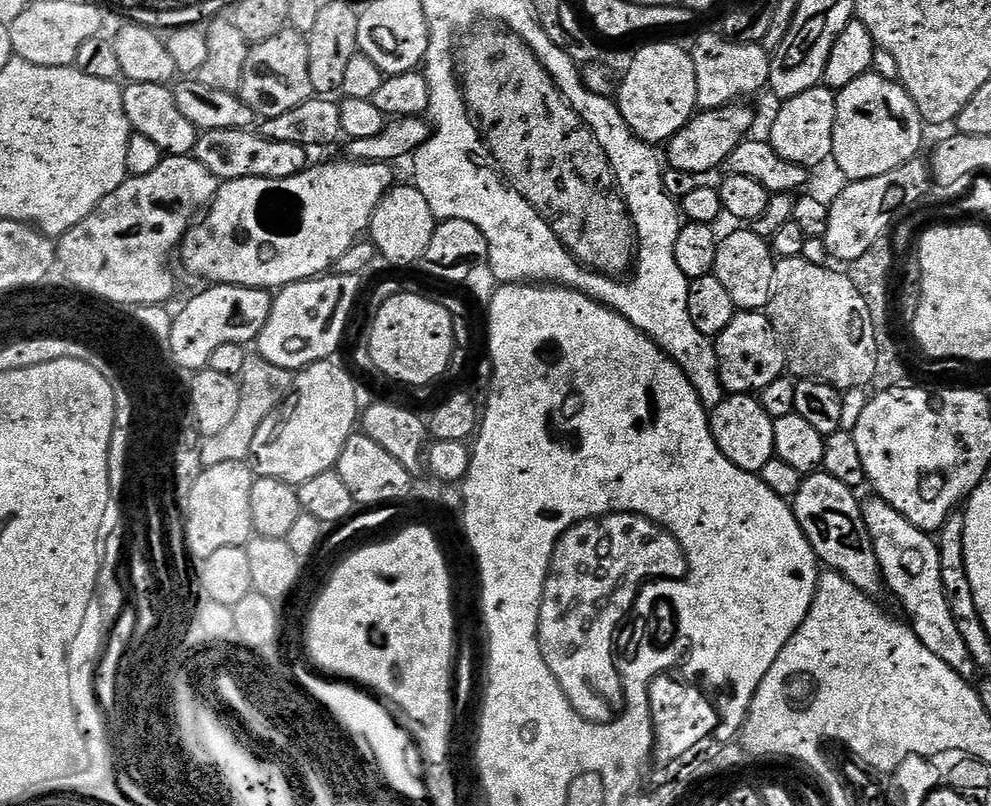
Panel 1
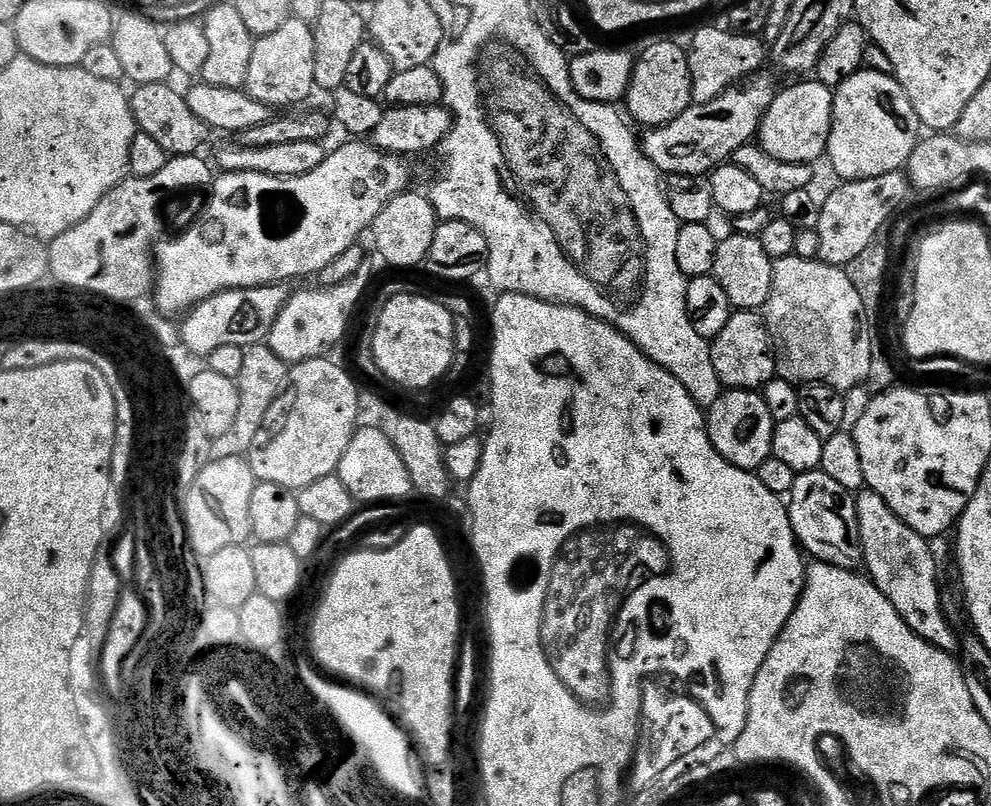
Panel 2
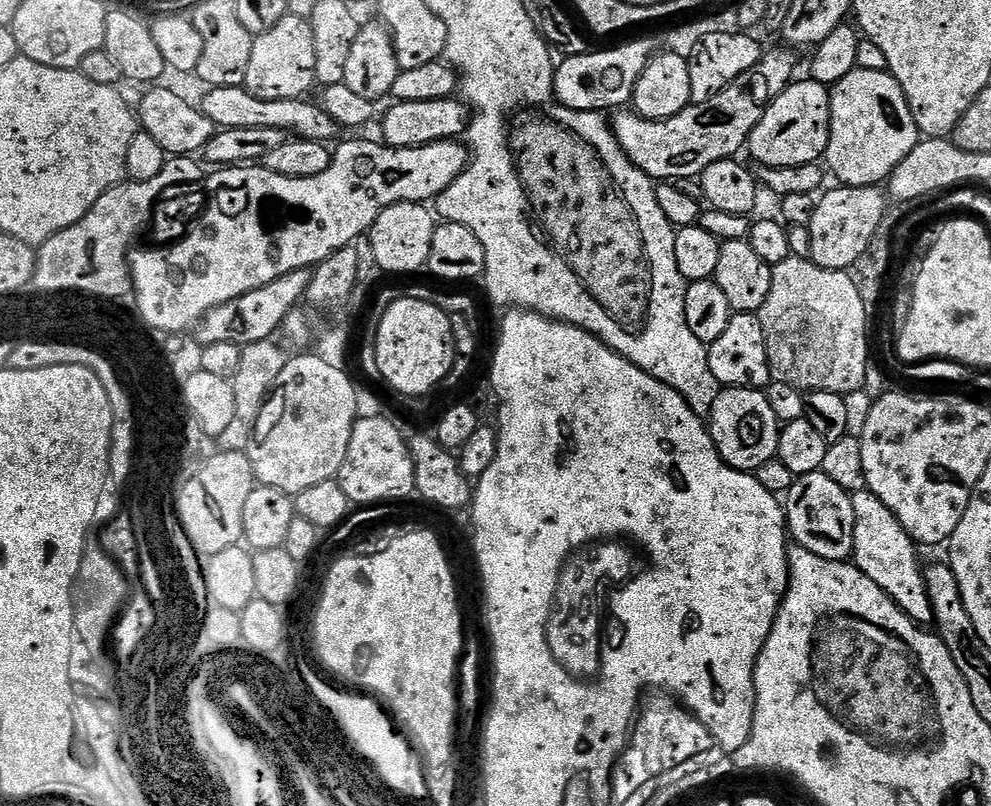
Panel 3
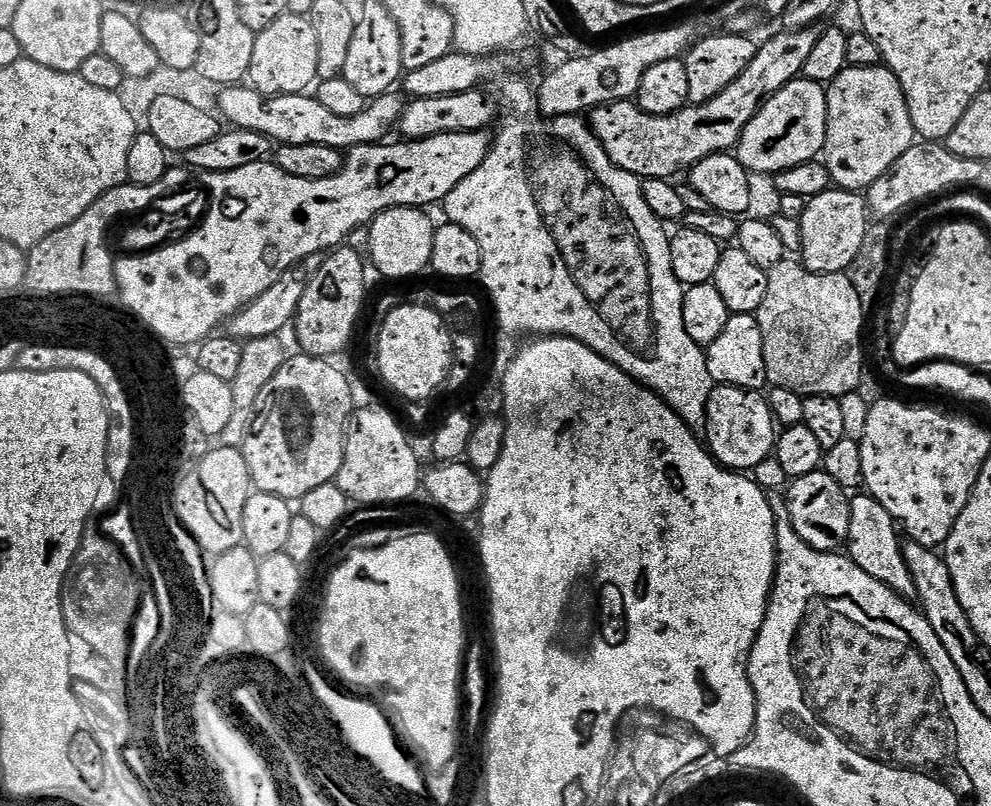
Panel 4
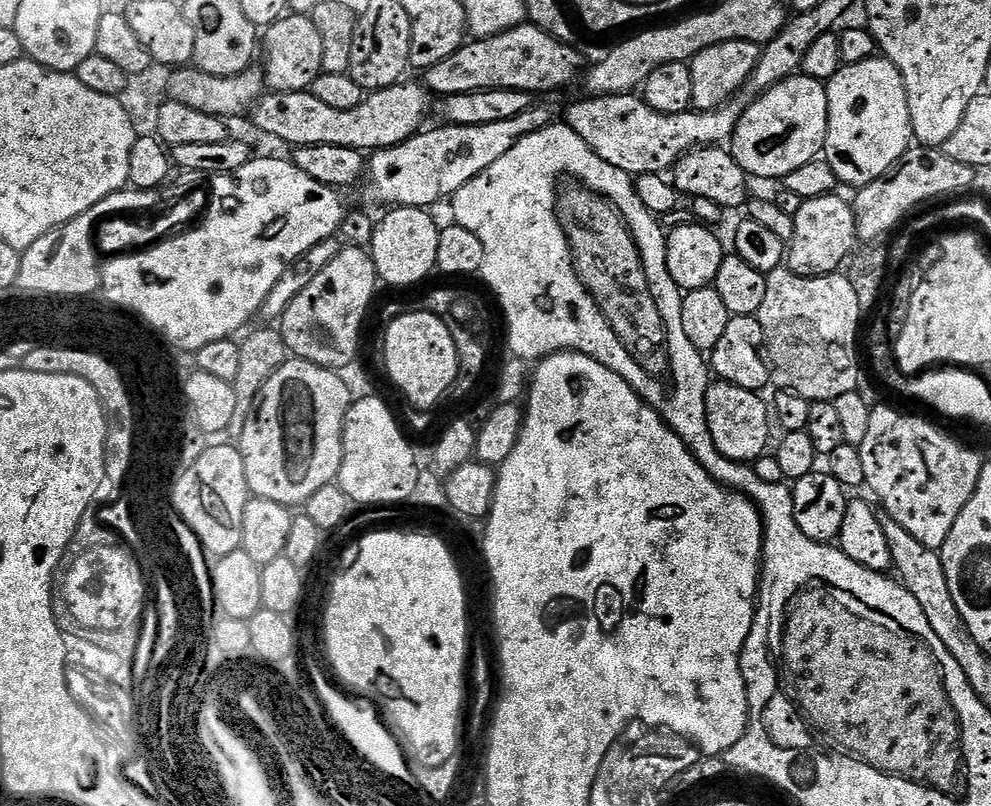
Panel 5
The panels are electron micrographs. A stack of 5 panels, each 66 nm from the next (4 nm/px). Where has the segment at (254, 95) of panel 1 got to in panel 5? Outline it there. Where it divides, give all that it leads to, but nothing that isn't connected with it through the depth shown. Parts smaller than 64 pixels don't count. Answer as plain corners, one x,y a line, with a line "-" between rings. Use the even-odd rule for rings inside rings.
285,14
262,32
262,60
264,83
273,92
307,92
314,78
324,71
322,66
322,38
311,15

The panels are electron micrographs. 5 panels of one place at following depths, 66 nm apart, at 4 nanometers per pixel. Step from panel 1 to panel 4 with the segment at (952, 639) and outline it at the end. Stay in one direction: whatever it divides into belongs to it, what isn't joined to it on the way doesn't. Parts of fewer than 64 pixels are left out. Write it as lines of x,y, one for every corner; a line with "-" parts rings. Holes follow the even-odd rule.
864,492
856,495
849,499
850,534
846,545
849,559
852,559
860,569
866,571
866,574
870,574
876,581
895,590
897,595
907,600
915,599
916,587
913,575
906,566
902,538
895,520
889,511
872,496

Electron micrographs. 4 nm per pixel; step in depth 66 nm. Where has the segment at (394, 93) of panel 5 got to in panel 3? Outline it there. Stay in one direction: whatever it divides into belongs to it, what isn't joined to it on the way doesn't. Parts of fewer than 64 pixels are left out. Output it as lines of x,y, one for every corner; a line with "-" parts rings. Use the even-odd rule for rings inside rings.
244,87
208,88
204,101
199,101
198,107
216,124
217,129
249,128
250,126
270,126
274,130
282,130
301,140
323,140
332,142
337,139
338,126
330,114
320,107
319,103
307,104
307,99
287,100
286,102
266,102
262,98
254,98

